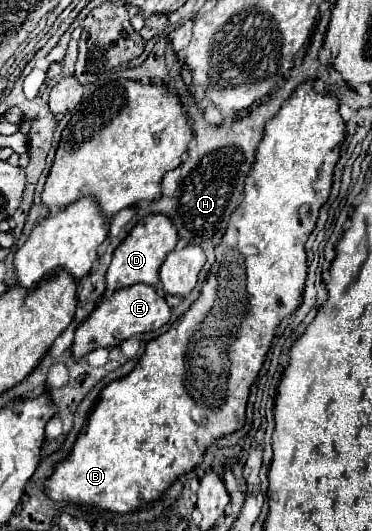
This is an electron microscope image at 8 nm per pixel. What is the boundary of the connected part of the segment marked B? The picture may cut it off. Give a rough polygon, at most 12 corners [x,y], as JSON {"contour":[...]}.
{"contour":[[267,122],[191,308],[109,382],[53,502],[131,514],[245,424],[345,122]]}

